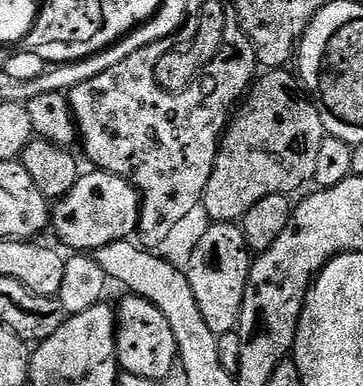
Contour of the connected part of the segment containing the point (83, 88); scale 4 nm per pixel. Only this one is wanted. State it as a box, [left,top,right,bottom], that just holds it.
[69,16,257,247]

